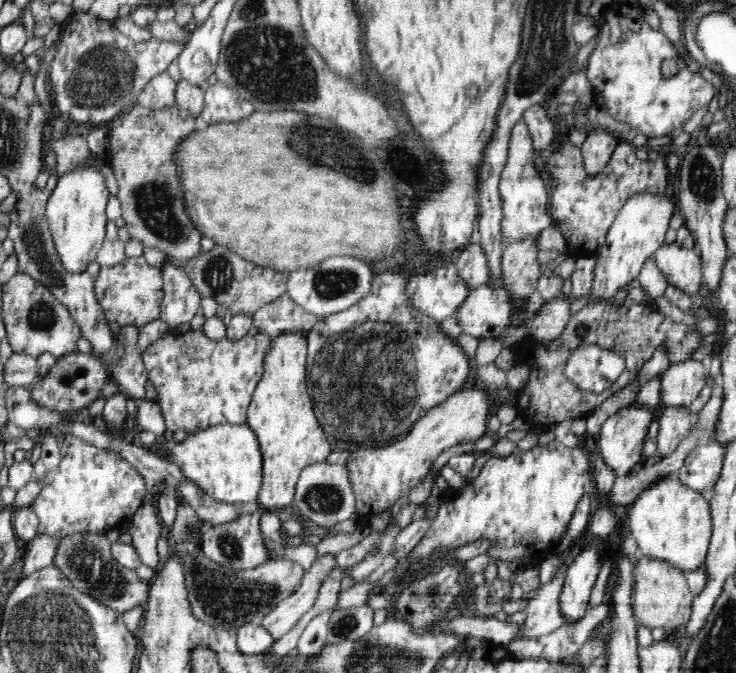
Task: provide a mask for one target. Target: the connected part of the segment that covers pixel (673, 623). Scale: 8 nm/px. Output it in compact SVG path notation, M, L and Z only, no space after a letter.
M640 556L637 566L634 567L634 592L632 592L632 606L638 625L650 630L662 628L667 633L680 629L690 620L694 597L687 585L685 573L666 562Z

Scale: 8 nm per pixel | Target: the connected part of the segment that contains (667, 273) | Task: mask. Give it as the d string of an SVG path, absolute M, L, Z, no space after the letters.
M676 242L663 243L652 258L670 285L690 297L700 294L703 284L701 256L697 256L693 248L684 248Z

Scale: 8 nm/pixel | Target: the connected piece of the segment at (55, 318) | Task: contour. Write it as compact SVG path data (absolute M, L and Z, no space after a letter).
M21 271L13 275L2 288L2 318L6 327L6 340L14 353L38 358L40 354L50 352L58 359L78 350L76 342L81 337L81 329L71 317L67 306L54 297L48 288Z

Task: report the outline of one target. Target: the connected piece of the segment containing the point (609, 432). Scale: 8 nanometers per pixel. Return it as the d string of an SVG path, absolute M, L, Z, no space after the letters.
M632 402L628 408L622 408L614 416L610 416L601 426L596 437L596 444L606 466L609 466L617 477L626 477L626 474L645 463L643 442L648 432L648 426L656 418L657 415L654 412Z

